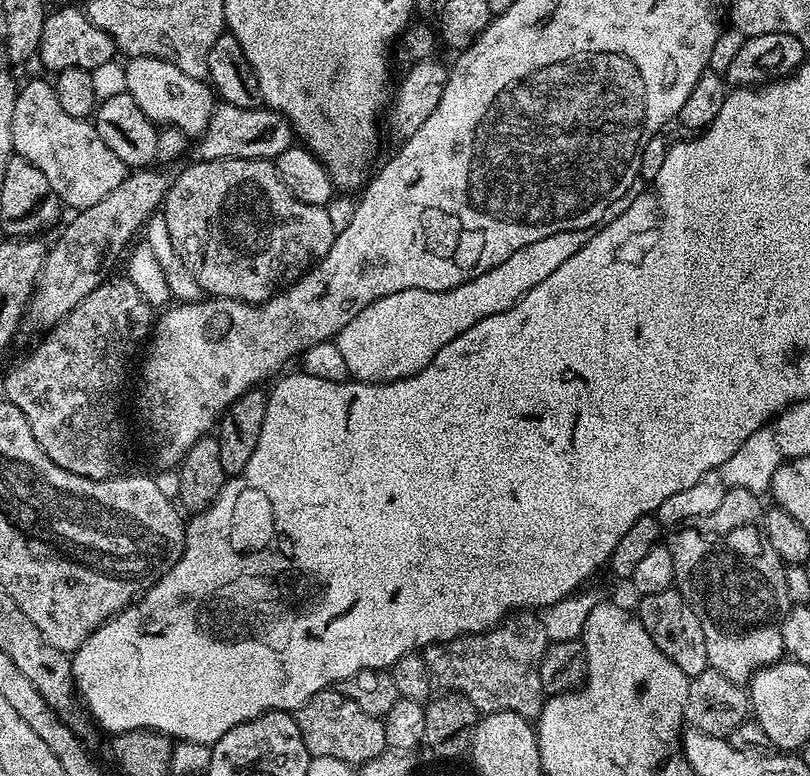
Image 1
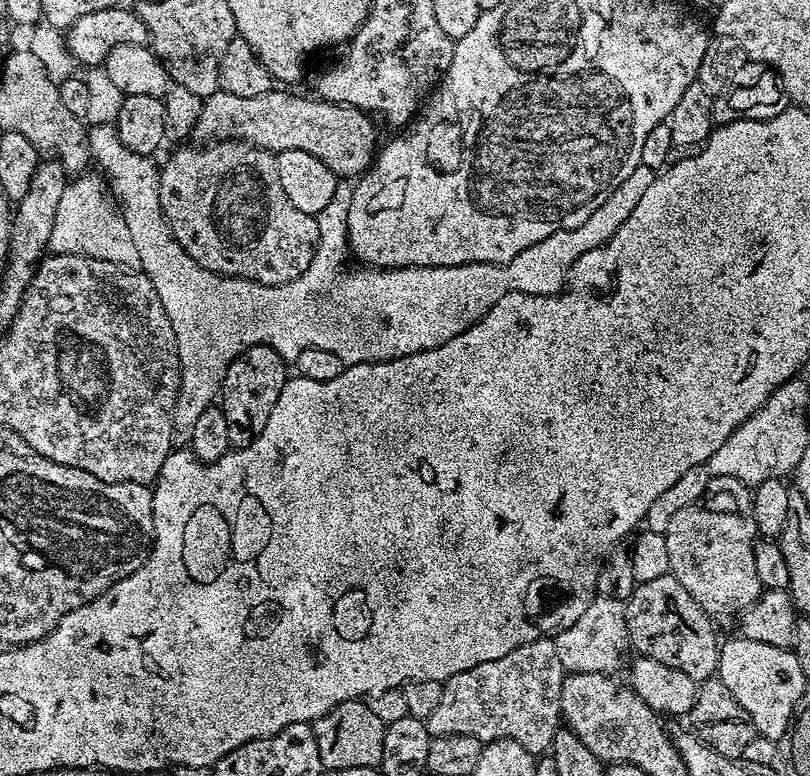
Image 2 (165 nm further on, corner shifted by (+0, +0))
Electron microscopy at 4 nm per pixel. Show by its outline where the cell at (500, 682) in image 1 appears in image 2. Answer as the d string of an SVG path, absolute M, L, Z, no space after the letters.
M552 638L526 642L503 658L482 662L443 681L442 699L426 721L428 732L432 737L466 734L482 742L513 740L530 753L547 753L562 724L560 699L565 675Z

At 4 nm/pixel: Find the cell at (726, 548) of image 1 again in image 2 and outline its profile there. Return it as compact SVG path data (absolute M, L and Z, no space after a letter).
M713 476L706 486L706 494L698 502L686 506L686 510L678 510L670 526L663 532L667 545L669 559L669 573L686 590L690 590L690 598L702 606L707 616L717 621L724 620L727 616L739 617L740 613L747 610L758 599L760 593L765 591L762 578L758 578L758 562L756 561L756 546L758 533L754 522L754 502L749 485L738 482L738 478L722 478Z

